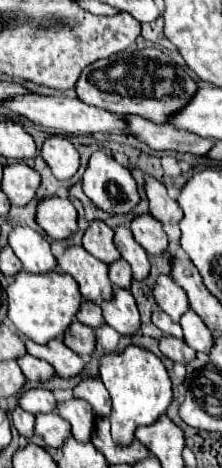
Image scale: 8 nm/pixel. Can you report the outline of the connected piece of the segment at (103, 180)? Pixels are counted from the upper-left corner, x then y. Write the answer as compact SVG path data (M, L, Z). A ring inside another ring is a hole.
M95 151L87 163L83 193L103 211L129 213L139 203L137 185L129 169L103 151Z

